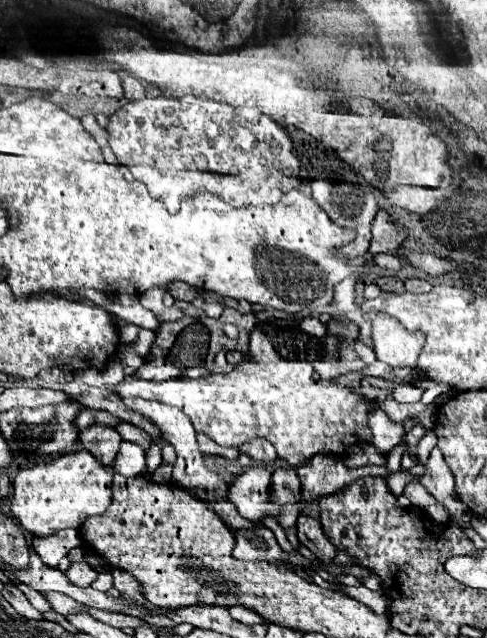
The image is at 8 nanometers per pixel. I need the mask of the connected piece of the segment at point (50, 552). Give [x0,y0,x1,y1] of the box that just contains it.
[33,529,81,567]

